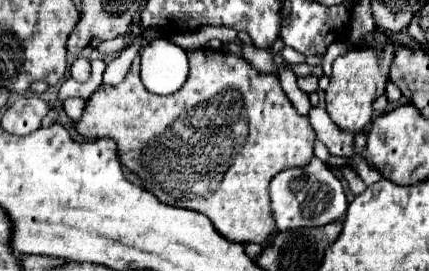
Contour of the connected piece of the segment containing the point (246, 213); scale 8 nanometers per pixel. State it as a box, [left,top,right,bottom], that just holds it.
[75,49,315,243]

